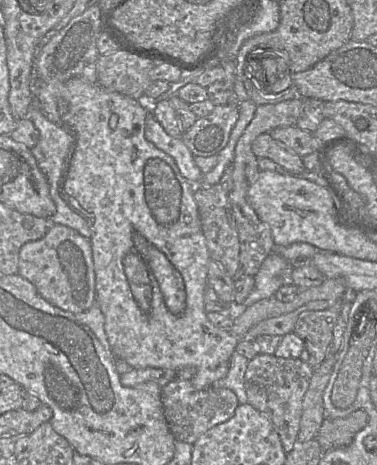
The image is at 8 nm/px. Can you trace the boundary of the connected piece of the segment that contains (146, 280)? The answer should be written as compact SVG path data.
M33 75L30 90L33 102L47 119L66 128L71 134L70 154L60 177L59 193L65 202L85 219L90 230L96 304L105 317L104 328L113 356L127 362L131 368L152 367L178 371L191 365L196 368L196 374L190 380L193 386L197 389L212 387L217 380L224 378L228 373L230 359L240 339L231 334L228 329L215 327L206 316L204 292L208 285L207 272L211 258L194 199L195 188L182 176L174 159L145 138L145 122L150 113L150 104L145 104L144 101L118 92L106 90L98 83L89 83L79 77L66 81L44 81Z

